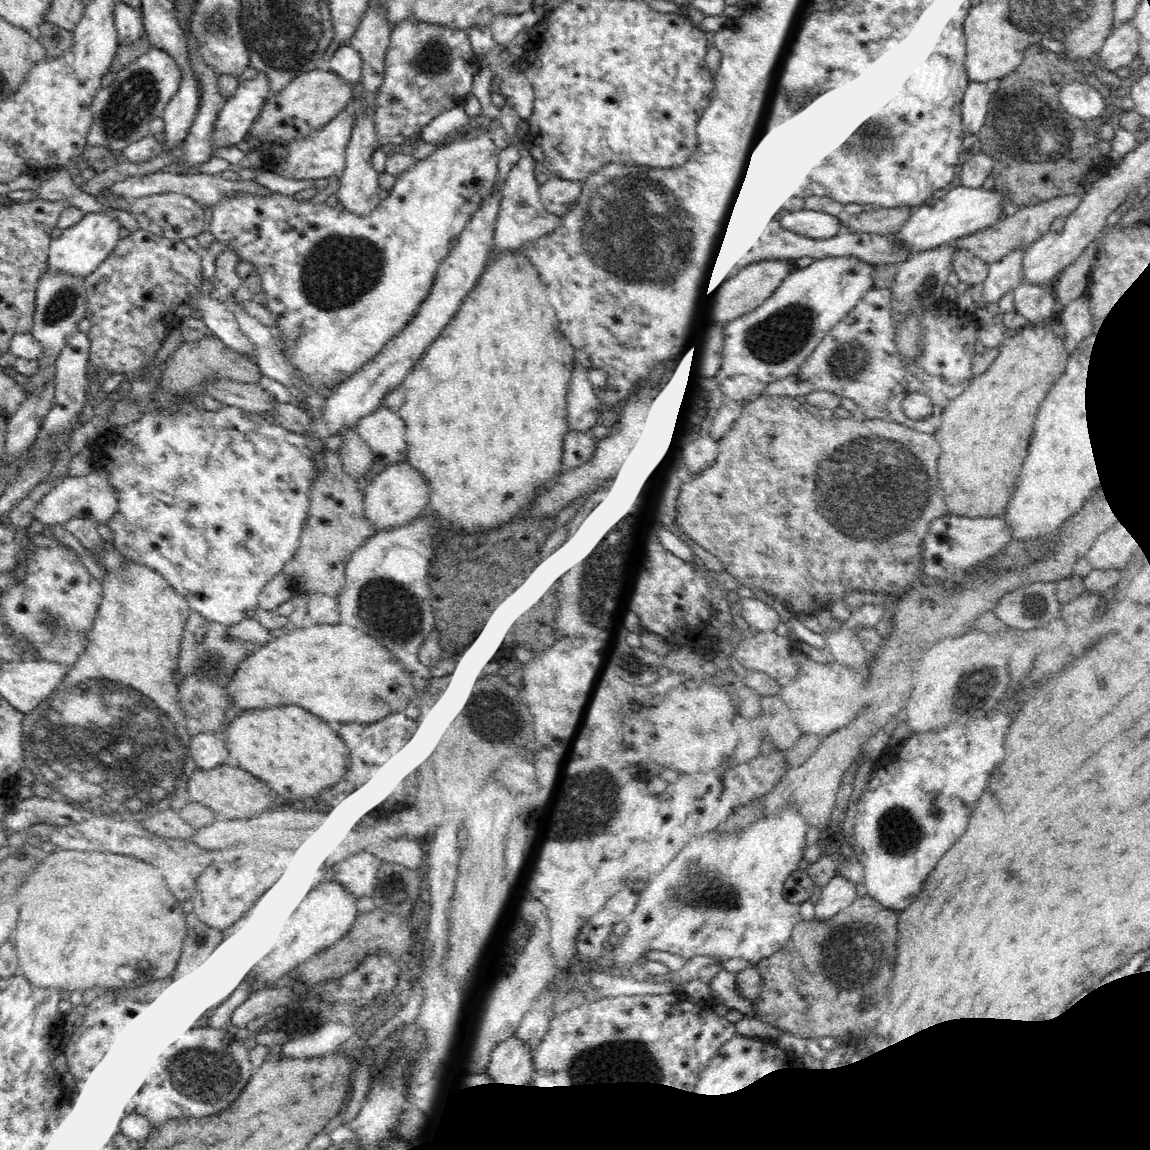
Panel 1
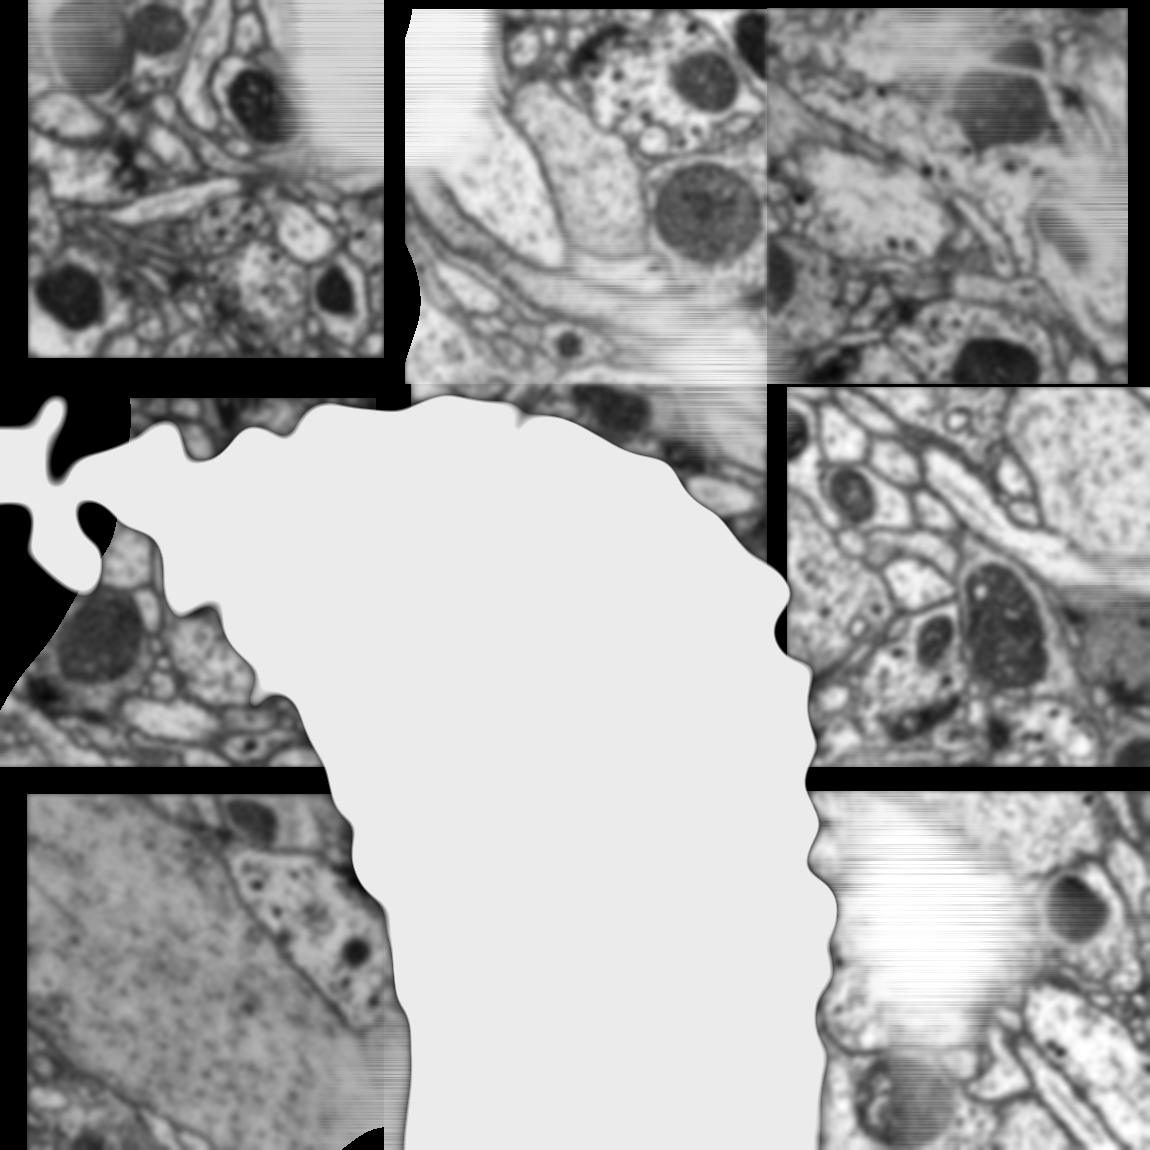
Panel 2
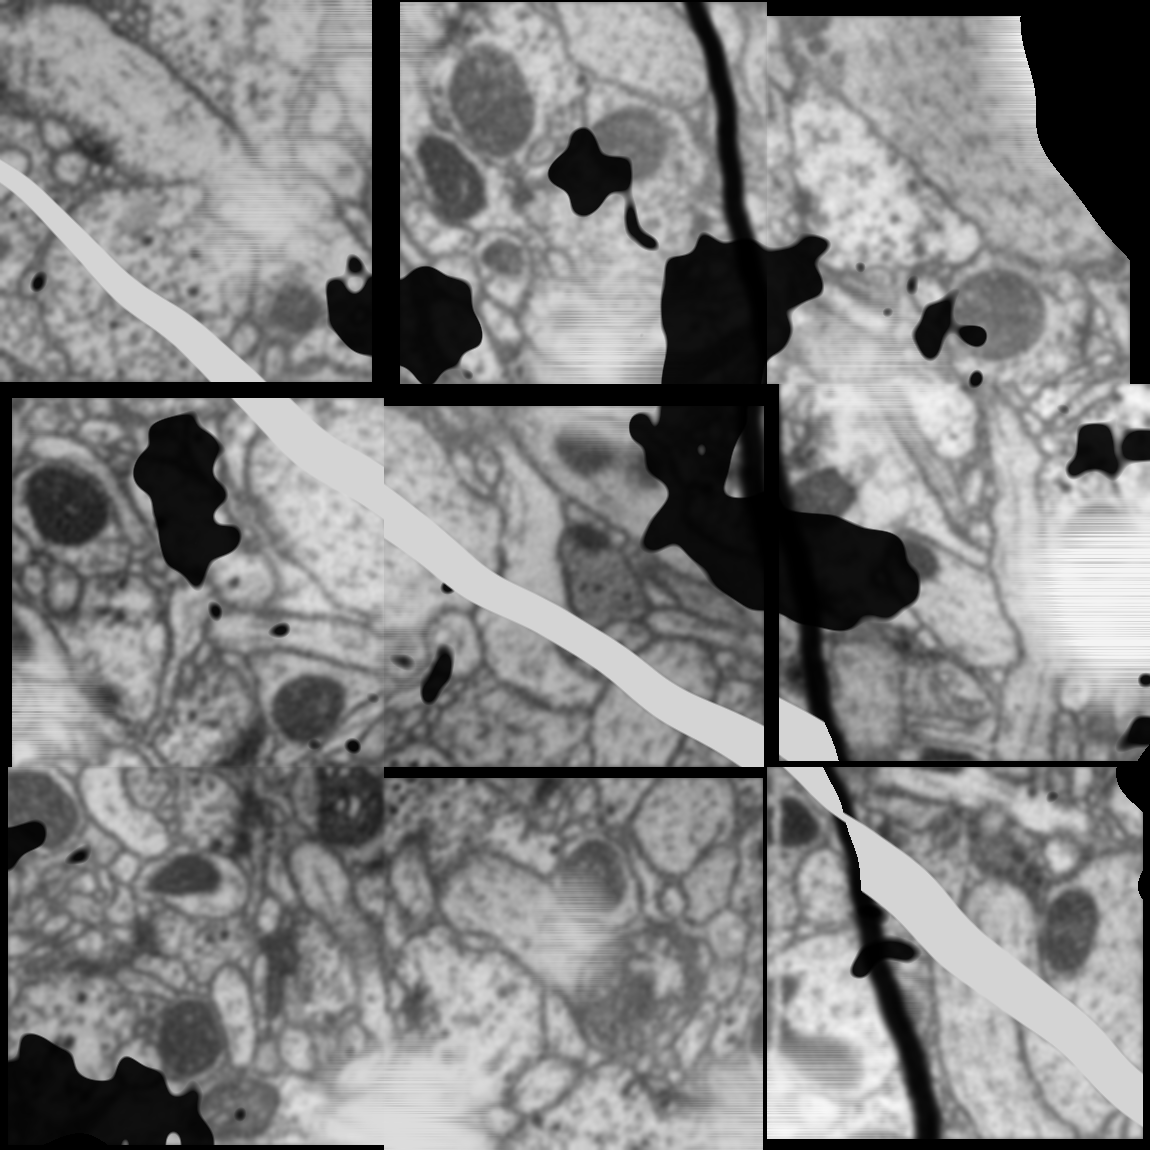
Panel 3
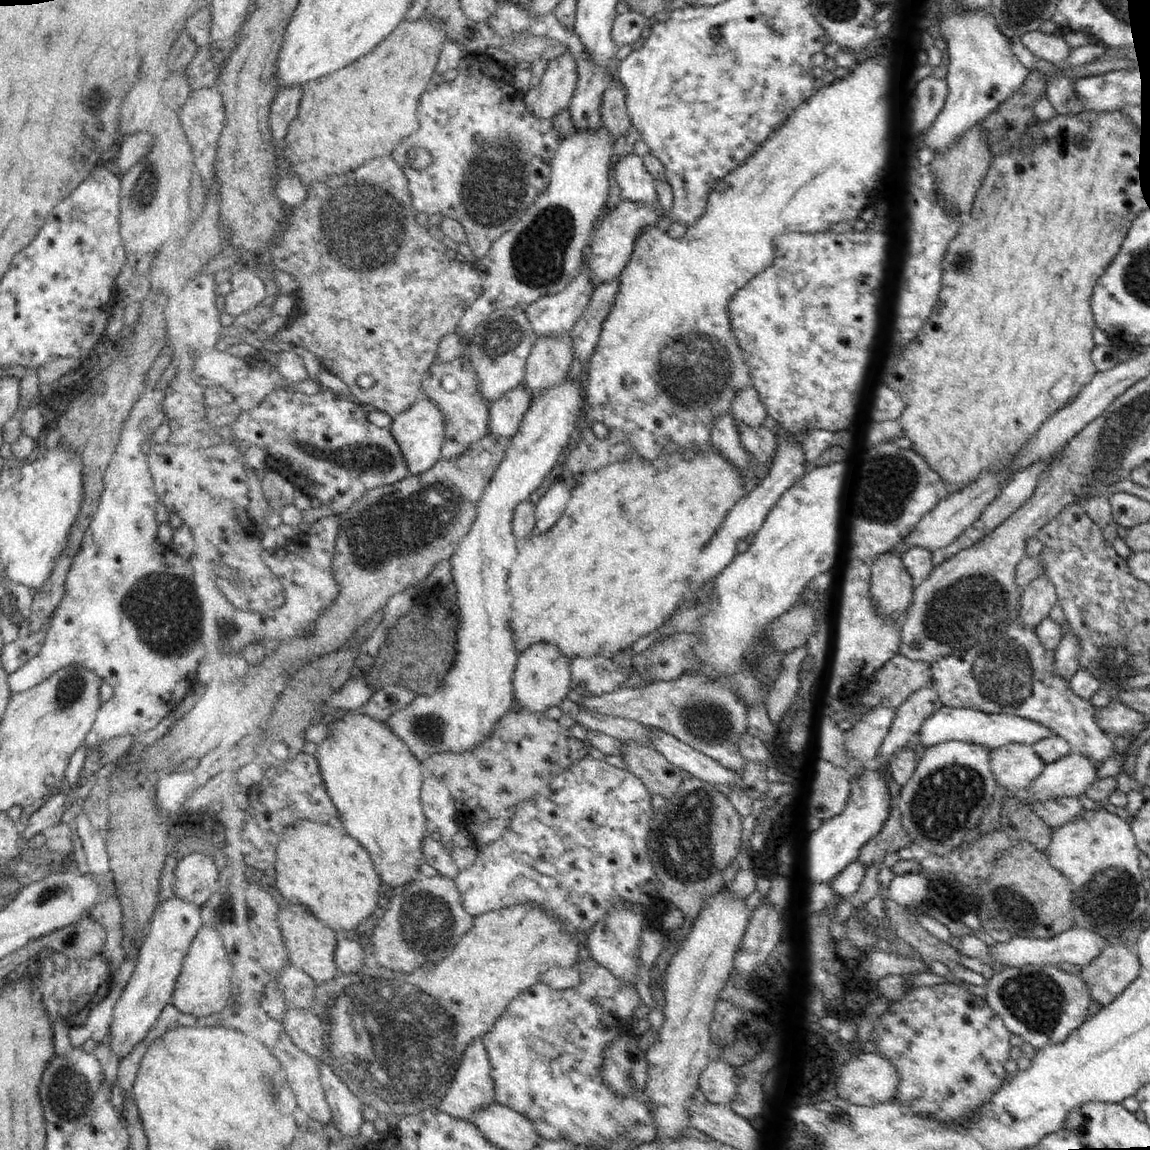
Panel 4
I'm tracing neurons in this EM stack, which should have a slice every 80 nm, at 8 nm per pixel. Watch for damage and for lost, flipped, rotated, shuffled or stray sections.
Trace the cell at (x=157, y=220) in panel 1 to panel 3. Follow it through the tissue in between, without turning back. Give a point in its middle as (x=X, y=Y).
(x=146, y=785)

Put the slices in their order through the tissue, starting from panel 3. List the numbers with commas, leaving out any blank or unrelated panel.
3, 4, 2, 1

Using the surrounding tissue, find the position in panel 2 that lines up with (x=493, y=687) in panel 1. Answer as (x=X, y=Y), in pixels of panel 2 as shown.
(x=1133, y=731)

